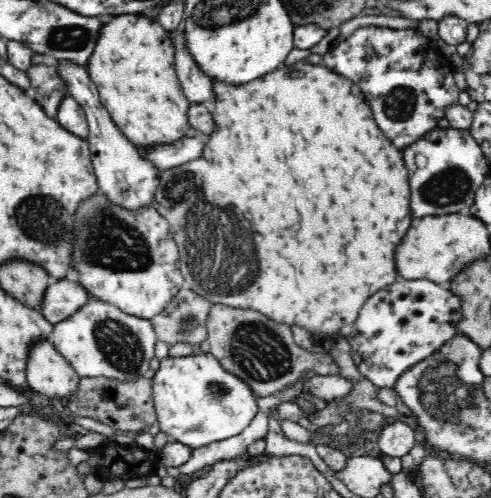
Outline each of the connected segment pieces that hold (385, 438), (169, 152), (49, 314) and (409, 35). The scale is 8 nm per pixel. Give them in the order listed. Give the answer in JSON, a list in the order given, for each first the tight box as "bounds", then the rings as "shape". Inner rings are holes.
[{"bounds":[377,421,416,458],"shape":[[[402,421],[390,423],[384,427],[377,442],[384,455],[404,458],[416,446],[414,428]]]},{"bounds":[143,136,206,170],"shape":[[[190,136],[174,144],[173,147],[161,148],[160,151],[144,151],[143,155],[147,156],[154,164],[162,170],[172,170],[177,166],[186,164],[200,157],[202,150],[206,148],[206,140],[200,136]]]},{"bounds":[41,278,94,323],"shape":[[[77,278],[62,279],[47,288],[41,313],[52,323],[70,318],[94,297]]]},{"bounds":[318,26,461,151],"shape":[[[362,26],[326,51],[318,65],[362,91],[375,124],[402,151],[437,130],[438,121],[446,119],[453,104],[458,104],[461,92],[454,80],[454,66],[418,27]]]}]

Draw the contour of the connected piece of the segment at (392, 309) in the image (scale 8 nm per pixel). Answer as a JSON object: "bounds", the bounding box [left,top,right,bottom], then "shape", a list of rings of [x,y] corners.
{"bounds":[346,278,464,388],"shape":[[[400,278],[398,282],[383,288],[373,294],[362,307],[357,322],[352,330],[346,334],[351,346],[351,355],[358,368],[358,372],[368,378],[374,387],[394,388],[401,376],[413,366],[430,358],[450,343],[460,332],[461,320],[464,319],[463,301],[448,285],[436,284],[432,280],[406,280]]]}

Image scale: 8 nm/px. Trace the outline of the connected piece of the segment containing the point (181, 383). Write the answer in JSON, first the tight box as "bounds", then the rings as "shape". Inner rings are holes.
{"bounds":[152,353,258,448],"shape":[[[211,353],[186,355],[185,357],[166,357],[156,364],[152,385],[153,405],[156,421],[160,430],[171,436],[172,441],[186,444],[190,448],[202,448],[212,442],[218,442],[240,434],[258,412],[258,403],[254,401],[251,389],[236,375],[226,369]]]}

